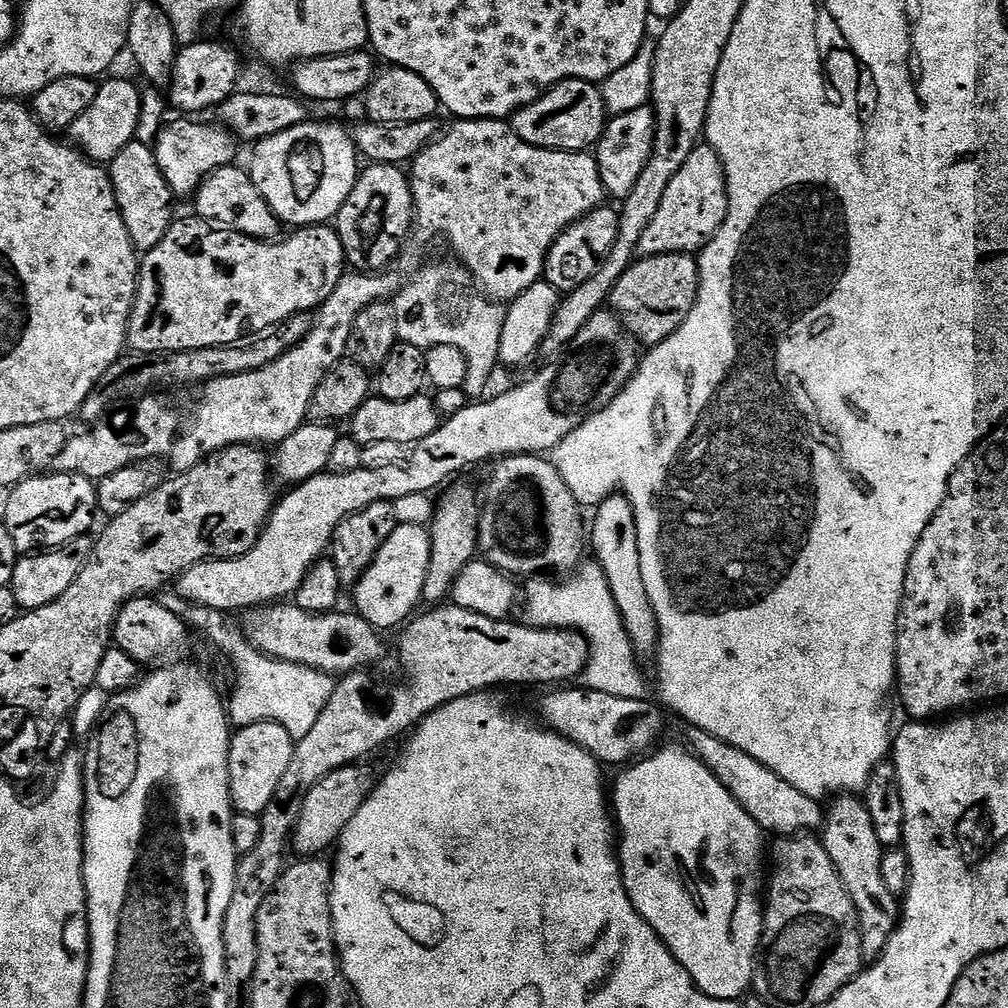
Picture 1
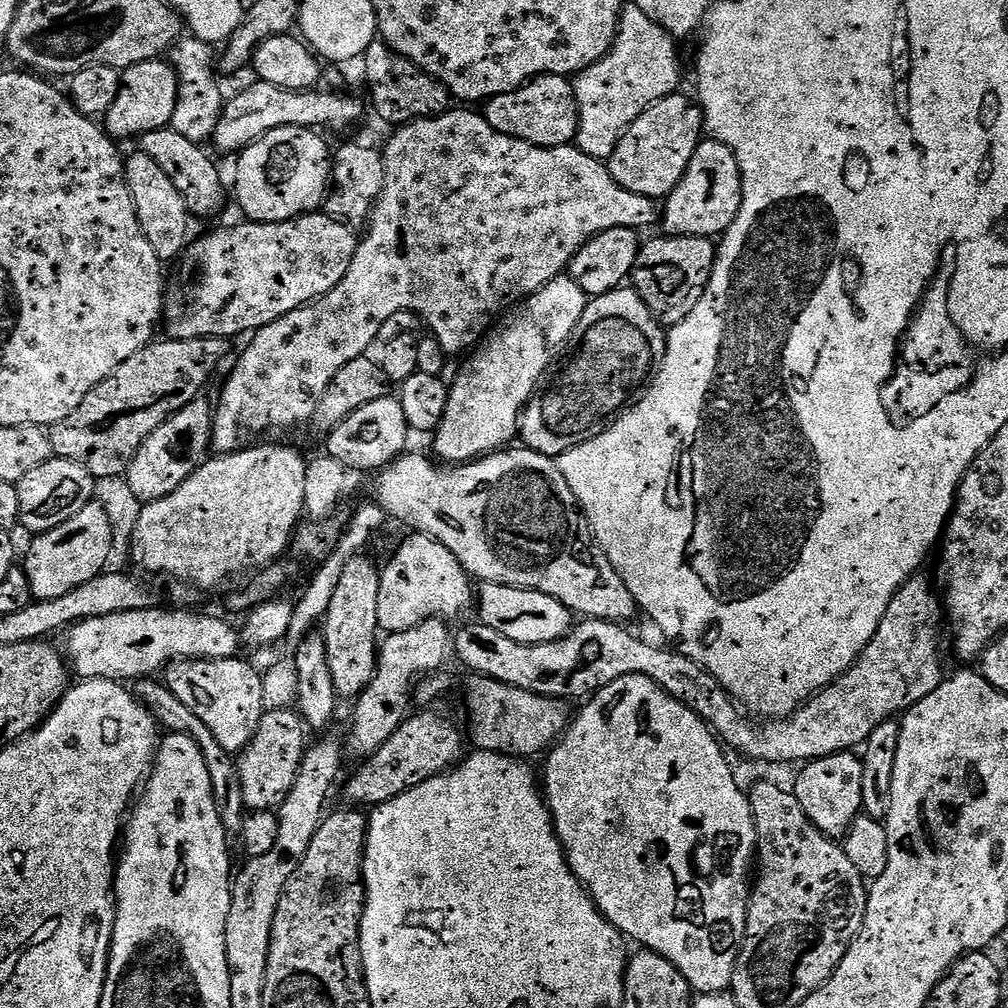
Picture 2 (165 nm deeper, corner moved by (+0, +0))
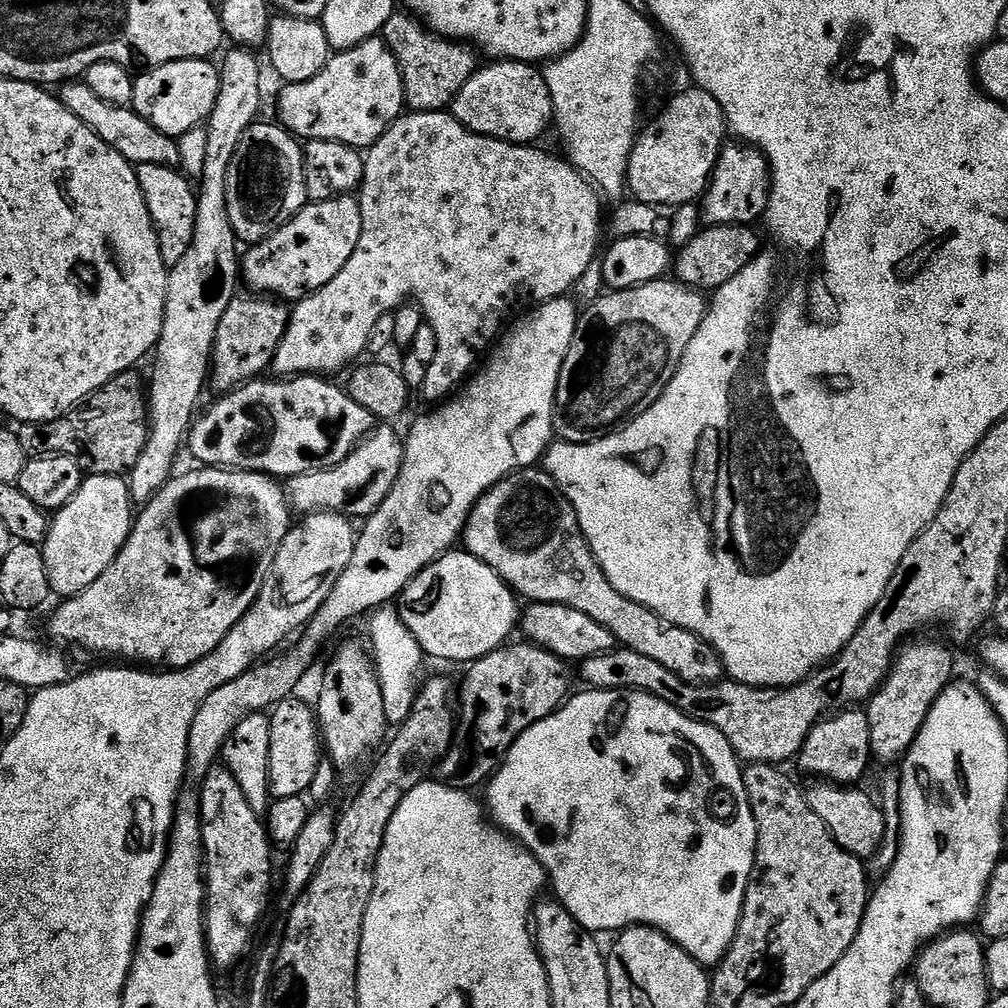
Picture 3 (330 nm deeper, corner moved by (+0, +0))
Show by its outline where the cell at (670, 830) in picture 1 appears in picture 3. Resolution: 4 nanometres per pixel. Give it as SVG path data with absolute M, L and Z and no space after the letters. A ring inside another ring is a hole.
M630 688L583 691L577 691L560 705L558 711L530 726L530 730L516 739L504 757L504 763L487 781L487 815L501 832L508 833L532 852L538 862L542 862L548 872L548 884L556 891L553 892L555 899L586 931L616 934L625 928L637 926L656 928L675 944L682 946L682 950L686 950L686 954L690 954L698 963L715 966L724 959L734 942L740 925L746 886L756 865L756 823L746 794L741 761L734 754L730 742L726 742L726 738L722 738L714 726L682 714L670 706L670 702L662 702L662 698L654 698L645 692L633 692Z

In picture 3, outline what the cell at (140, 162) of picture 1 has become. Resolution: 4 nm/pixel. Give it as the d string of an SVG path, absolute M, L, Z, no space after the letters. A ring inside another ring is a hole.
M138 164L135 169L138 182L142 186L142 194L146 198L146 206L150 210L152 225L158 234L162 262L171 270L178 266L179 260L186 255L186 250L190 250L190 242L194 242L194 222L198 214L197 189L193 181L175 167Z

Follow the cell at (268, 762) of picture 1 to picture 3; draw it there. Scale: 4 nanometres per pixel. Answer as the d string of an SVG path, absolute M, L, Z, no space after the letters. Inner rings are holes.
M289 698L271 709L270 726L270 790L275 799L304 796L322 759L320 722L313 705Z

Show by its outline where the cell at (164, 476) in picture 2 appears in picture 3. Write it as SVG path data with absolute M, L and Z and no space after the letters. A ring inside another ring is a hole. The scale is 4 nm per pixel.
M256 294L237 295L226 306L222 322L218 322L216 341L212 347L212 366L207 387L216 394L233 392L251 380L263 377L272 367L272 359L284 337L290 308L287 303Z

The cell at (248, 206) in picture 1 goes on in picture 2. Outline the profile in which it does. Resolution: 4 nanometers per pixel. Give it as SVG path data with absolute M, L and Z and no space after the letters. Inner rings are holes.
M169 126L139 137L138 148L150 158L154 158L156 165L170 177L170 182L174 182L178 194L182 194L182 202L186 202L193 217L212 216L223 210L224 180L220 177L215 162L203 152L205 149L201 145L182 138L182 134Z

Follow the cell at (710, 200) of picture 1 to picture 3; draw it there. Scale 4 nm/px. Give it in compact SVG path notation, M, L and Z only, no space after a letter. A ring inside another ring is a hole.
M725 143L720 149L720 157L712 171L712 179L708 181L708 188L702 197L703 223L708 226L714 224L755 225L768 209L771 189L772 171L764 153L752 144Z

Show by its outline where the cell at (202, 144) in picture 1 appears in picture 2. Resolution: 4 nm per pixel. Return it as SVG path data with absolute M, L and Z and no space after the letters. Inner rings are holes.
M256 80L249 88L244 88L236 97L229 99L224 106L218 126L214 130L211 143L217 144L224 152L239 154L260 140L270 130L279 128L348 128L356 124L363 114L364 108L352 96L343 96L340 92L291 92L278 86L270 86L266 82Z

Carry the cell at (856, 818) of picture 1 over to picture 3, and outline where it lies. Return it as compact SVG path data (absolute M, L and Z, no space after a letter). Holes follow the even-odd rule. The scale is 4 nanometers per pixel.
M853 706L845 711L829 714L812 727L798 757L800 768L808 778L823 778L841 786L856 786L873 763L870 750L870 722L867 711Z

